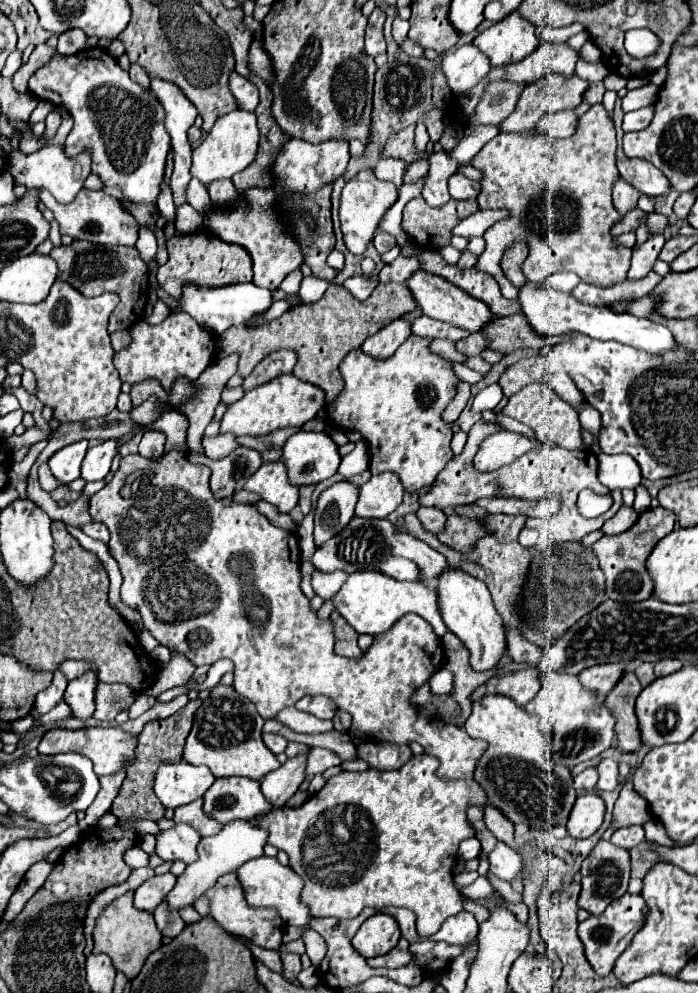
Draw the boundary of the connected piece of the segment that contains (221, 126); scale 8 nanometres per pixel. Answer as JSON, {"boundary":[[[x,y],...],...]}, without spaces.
{"boundary":[[[233,110],[221,116],[211,128],[211,132],[205,136],[205,140],[193,150],[191,174],[205,186],[219,178],[231,178],[233,174],[245,170],[255,160],[257,142],[259,142],[259,128],[255,114],[245,110]]]}

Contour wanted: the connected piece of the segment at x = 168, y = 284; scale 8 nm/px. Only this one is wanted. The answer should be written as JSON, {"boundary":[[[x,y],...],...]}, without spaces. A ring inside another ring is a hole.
{"boundary":[[[201,232],[187,234],[187,236],[175,236],[167,240],[167,250],[169,250],[169,260],[165,266],[159,268],[157,272],[157,282],[159,286],[175,300],[183,294],[183,286],[195,284],[199,288],[219,288],[219,286],[229,286],[229,284],[241,284],[241,282],[251,282],[253,272],[251,272],[251,256],[243,252],[237,244],[227,244],[219,240],[217,236],[207,236]]]}

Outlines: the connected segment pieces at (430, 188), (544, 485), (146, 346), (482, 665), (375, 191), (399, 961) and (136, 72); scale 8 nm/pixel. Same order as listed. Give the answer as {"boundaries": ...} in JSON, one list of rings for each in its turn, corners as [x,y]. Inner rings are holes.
{"boundaries":[[[[447,150],[437,152],[435,156],[429,156],[429,170],[427,170],[427,180],[421,190],[421,196],[429,206],[443,206],[451,200],[447,192],[447,180],[461,168],[457,160],[449,156]]],[[[477,422],[467,438],[467,444],[459,456],[453,456],[445,468],[437,474],[437,480],[431,484],[431,490],[419,496],[421,506],[433,506],[433,508],[455,508],[463,504],[473,504],[479,498],[485,496],[513,496],[513,498],[525,498],[525,500],[539,500],[545,498],[547,494],[561,494],[563,496],[563,506],[559,514],[555,514],[549,520],[549,540],[551,542],[569,542],[569,540],[581,540],[583,536],[591,534],[593,530],[599,530],[605,520],[609,520],[621,506],[621,490],[609,492],[599,480],[597,480],[597,458],[593,452],[571,452],[555,444],[541,444],[535,446],[533,450],[525,452],[521,458],[517,458],[513,464],[507,464],[503,470],[495,472],[479,472],[473,468],[473,457],[475,456],[483,438],[487,438],[491,432],[497,432],[493,424],[487,422]],[[581,490],[593,490],[597,494],[611,494],[613,496],[613,506],[599,518],[583,518],[577,512],[577,494]]],[[[173,312],[161,324],[149,326],[145,322],[131,328],[133,342],[129,348],[115,354],[115,368],[123,382],[143,382],[155,378],[161,382],[165,392],[171,390],[177,378],[197,380],[199,374],[213,362],[217,352],[217,336],[199,326],[189,314]]],[[[449,568],[447,572],[443,572],[443,576],[439,576],[437,592],[439,592],[443,622],[469,650],[471,668],[475,668],[477,672],[497,668],[501,656],[507,652],[507,634],[503,620],[497,614],[493,600],[487,592],[487,586],[475,580],[473,576],[467,576],[465,572]]],[[[371,170],[359,172],[353,180],[349,180],[341,192],[341,206],[339,206],[339,220],[341,220],[341,232],[345,246],[351,254],[361,256],[367,250],[367,244],[373,240],[377,226],[385,212],[397,202],[397,186],[391,182],[377,180]]],[[[395,948],[395,950],[391,950],[389,954],[385,954],[385,956],[379,956],[379,958],[371,958],[371,960],[367,960],[371,966],[385,966],[385,968],[399,968],[399,966],[403,966],[403,964],[407,964],[407,962],[411,962],[411,954],[409,952],[405,952],[405,950],[399,950],[399,948]]],[[[131,64],[129,72],[131,72],[131,78],[133,78],[137,84],[141,84],[143,88],[149,88],[149,76],[147,76],[145,68],[141,68],[141,66],[137,66],[137,64]]]]}

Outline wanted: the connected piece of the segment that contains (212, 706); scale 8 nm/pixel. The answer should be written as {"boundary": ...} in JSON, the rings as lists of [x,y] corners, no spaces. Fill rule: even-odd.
{"boundary":[[[217,684],[209,698],[197,708],[193,728],[187,736],[183,760],[193,766],[207,766],[215,778],[225,776],[247,776],[253,780],[265,778],[269,772],[279,768],[275,754],[263,744],[263,724],[255,706],[233,690],[233,686]]]}

